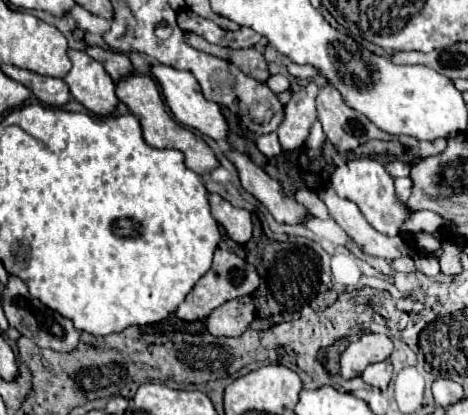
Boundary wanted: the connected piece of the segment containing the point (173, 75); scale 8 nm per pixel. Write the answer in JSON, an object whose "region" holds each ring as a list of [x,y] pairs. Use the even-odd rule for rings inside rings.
{"region":[[[154,65],[152,67],[152,75],[160,81],[162,91],[164,91],[164,97],[166,97],[166,103],[168,103],[170,111],[174,113],[174,117],[182,125],[188,125],[192,129],[198,129],[200,133],[204,133],[204,135],[208,135],[208,137],[212,137],[216,141],[228,139],[228,121],[226,121],[222,109],[218,107],[218,103],[208,101],[202,95],[202,89],[200,89],[200,85],[198,85],[198,81],[194,79],[192,73],[178,71],[178,69],[166,67],[166,65]]]}

